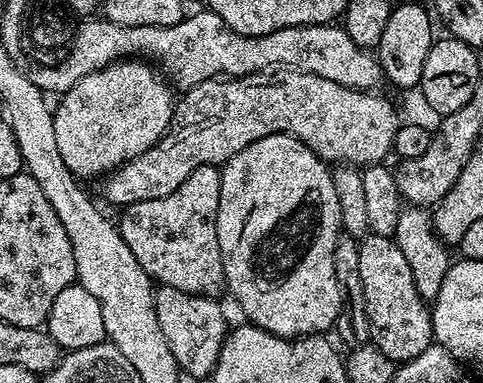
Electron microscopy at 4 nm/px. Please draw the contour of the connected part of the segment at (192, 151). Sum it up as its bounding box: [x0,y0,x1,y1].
[103,69,402,205]

